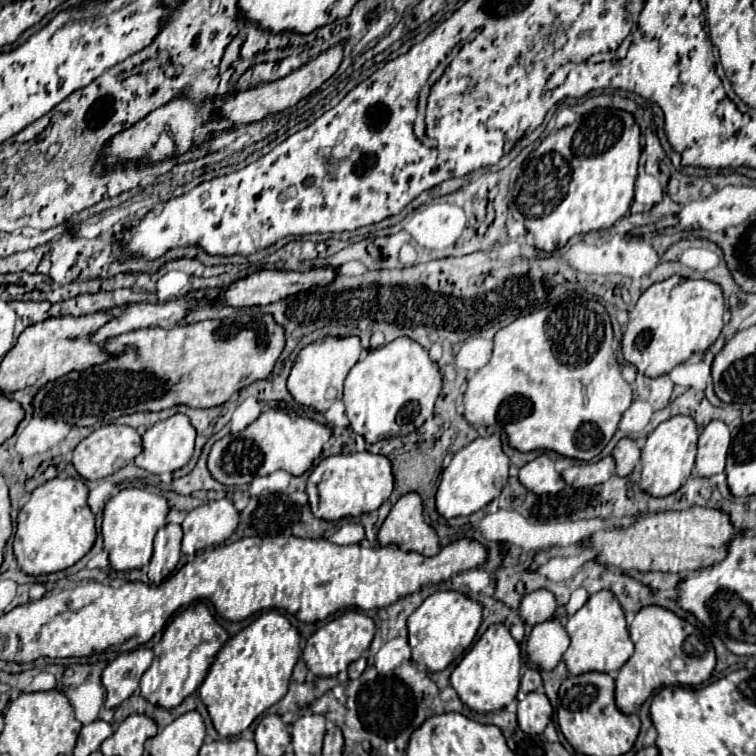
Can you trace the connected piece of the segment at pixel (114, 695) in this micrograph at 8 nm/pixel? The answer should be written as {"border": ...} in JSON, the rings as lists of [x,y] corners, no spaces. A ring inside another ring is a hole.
{"border":[[[134,649],[116,657],[102,673],[102,685],[106,687],[106,707],[114,709],[128,699],[140,685],[140,675],[152,663],[150,649]]]}

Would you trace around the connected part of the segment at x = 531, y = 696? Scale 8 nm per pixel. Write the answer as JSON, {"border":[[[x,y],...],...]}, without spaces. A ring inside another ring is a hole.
{"border":[[[532,691],[518,701],[518,723],[528,735],[540,735],[552,721],[552,705],[542,691]]]}

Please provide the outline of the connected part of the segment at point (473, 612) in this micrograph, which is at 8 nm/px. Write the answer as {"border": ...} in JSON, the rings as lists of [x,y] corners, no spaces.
{"border":[[[458,591],[432,593],[408,619],[408,639],[412,661],[426,665],[428,671],[442,671],[472,645],[482,623],[482,607]]]}

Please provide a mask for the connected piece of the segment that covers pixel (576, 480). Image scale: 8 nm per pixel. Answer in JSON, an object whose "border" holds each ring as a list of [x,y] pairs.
{"border":[[[604,457],[596,463],[576,463],[570,469],[562,471],[562,477],[566,485],[574,489],[584,489],[584,487],[594,487],[604,481],[608,481],[614,475],[614,459]]]}

